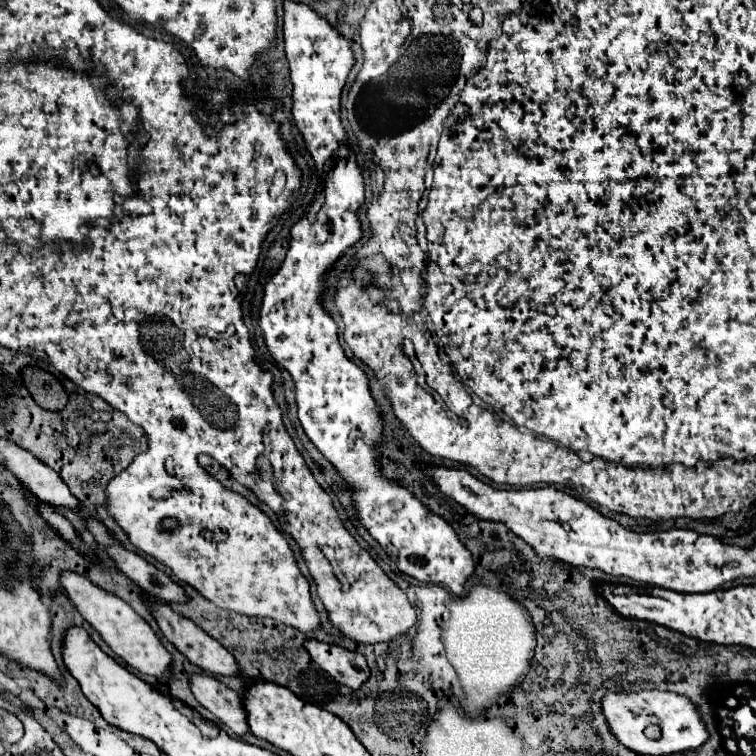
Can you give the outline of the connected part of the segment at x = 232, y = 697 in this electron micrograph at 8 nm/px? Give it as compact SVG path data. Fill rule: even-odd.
M191 674L189 686L195 700L215 714L227 728L231 728L237 736L249 732L247 716L243 712L243 704L237 692L227 688L223 682L215 680L211 674Z

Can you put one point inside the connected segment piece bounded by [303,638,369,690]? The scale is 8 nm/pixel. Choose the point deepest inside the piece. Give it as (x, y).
(349, 668)

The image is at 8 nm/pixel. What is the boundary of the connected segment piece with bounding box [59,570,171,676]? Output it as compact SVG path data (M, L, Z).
M63 570L59 576L59 582L61 582L63 590L67 592L67 598L79 610L79 614L101 634L101 638L109 644L109 648L119 658L123 658L129 666L137 668L143 674L169 676L169 668L171 668L169 652L163 648L163 644L155 636L153 628L127 602L123 602L115 594L95 586L89 578L85 578L77 572L71 572L71 570Z

